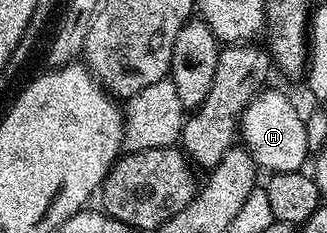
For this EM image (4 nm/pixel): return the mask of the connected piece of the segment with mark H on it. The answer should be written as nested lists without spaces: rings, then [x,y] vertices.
[[[262,90],[258,92],[256,98],[243,110],[239,121],[240,143],[249,149],[249,153],[253,155],[253,163],[257,165],[258,169],[265,171],[266,168],[266,173],[300,172],[306,167],[311,156],[305,130],[305,116],[302,113],[297,113],[296,106],[283,93],[269,91]]]

